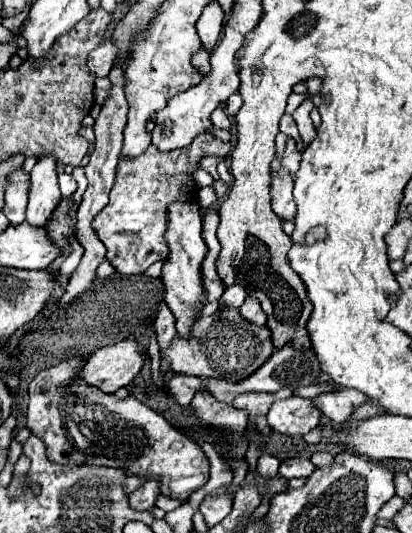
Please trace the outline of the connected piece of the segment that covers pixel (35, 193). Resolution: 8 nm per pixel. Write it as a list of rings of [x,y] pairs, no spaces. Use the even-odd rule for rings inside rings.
[[[50,154],[38,158],[30,172],[30,202],[26,210],[26,220],[34,226],[44,226],[52,216],[54,196],[60,200],[58,176],[56,176],[56,160]]]

